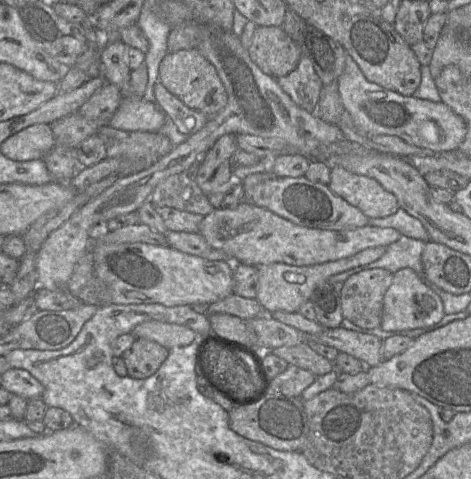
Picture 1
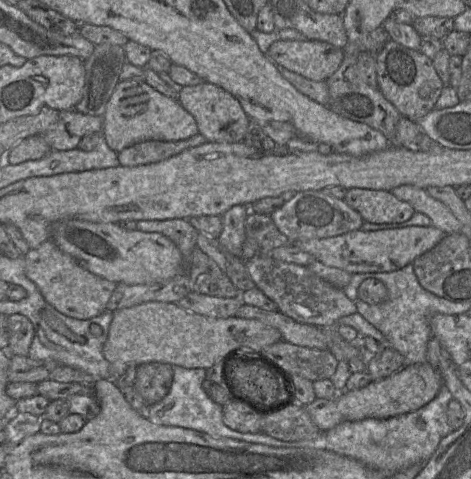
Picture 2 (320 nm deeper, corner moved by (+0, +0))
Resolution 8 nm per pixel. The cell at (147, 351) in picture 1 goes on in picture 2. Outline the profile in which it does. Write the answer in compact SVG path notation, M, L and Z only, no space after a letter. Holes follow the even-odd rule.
M151 362L136 367L134 387L147 406L161 401L170 391L173 382L173 368L169 364Z

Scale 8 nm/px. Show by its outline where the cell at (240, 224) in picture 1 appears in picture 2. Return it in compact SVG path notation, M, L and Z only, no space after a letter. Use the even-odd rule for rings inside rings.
M410 226L375 231L359 229L329 238L295 241L290 244L312 255L316 261L326 266L340 268L351 274L392 272L412 264L414 259L431 250L446 235L434 226Z

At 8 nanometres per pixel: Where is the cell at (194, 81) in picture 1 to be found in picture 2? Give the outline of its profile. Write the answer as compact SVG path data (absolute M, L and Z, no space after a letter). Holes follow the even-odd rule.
M204 81L193 86L183 86L178 93L178 101L196 120L199 134L207 141L218 143L240 143L243 141L250 118L240 102L223 88Z

